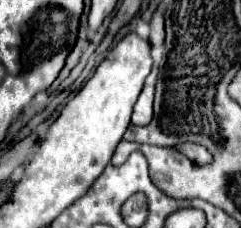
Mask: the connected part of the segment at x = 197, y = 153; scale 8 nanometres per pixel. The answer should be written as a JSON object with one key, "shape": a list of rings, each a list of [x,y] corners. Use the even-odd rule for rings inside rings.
{"shape":[[[183,143],[183,145],[177,145],[177,149],[181,153],[185,153],[193,163],[197,165],[205,165],[211,161],[211,151],[205,149],[203,145],[197,145],[197,143]]]}

